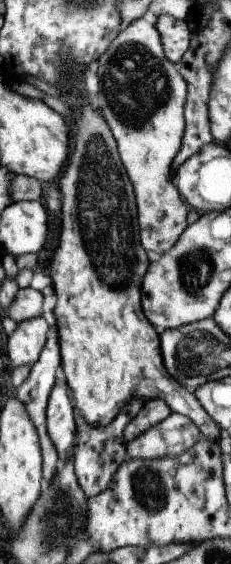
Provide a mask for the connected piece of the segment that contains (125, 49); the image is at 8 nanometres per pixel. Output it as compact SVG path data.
M136 18L129 26L126 26L125 30L120 31L97 62L98 108L116 140L120 160L126 168L128 180L133 187L137 222L140 224L138 240L142 242L147 260L158 260L166 250L170 250L174 246L182 234L182 230L187 226L186 206L170 178L172 158L176 156L176 152L180 148L182 132L184 132L183 107L184 98L186 98L186 84L184 84L182 76L178 74L178 70L164 57L154 24L146 22L143 18Z

